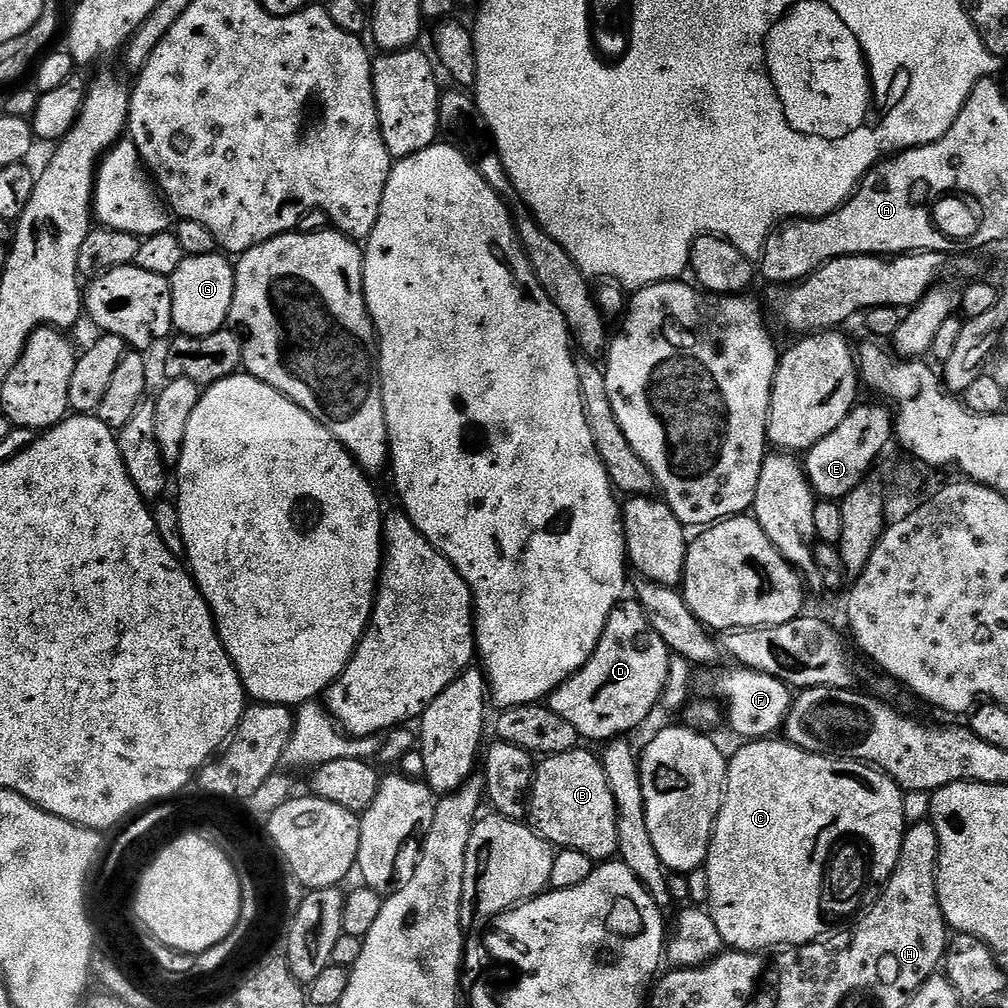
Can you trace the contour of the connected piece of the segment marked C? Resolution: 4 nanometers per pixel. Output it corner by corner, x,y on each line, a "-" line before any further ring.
765,738
741,743
736,753
731,753
728,761
728,784
724,788
724,801
712,831
712,845
708,851
708,858
704,865
706,874
710,878
710,898
708,904
714,922
718,926
718,934
722,934
725,945
737,952
758,952
765,950
780,950
785,946
809,944
819,936
825,935
825,921
820,911
820,891
824,881
824,866
828,862
838,842
845,838
859,838
866,845
870,853
870,876
877,885
883,886
894,874
900,864
900,851
904,845
906,821
904,818
904,792
899,784
895,784
885,772
874,768
870,764
862,764
859,760
841,760
831,756
823,756
817,752
807,752
796,744
789,744
784,738

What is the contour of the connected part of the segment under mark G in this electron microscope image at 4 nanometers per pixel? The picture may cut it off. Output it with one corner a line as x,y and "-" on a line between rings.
224,254
185,256
182,266
172,275
172,327
182,336
205,336
227,325
230,302
234,302
233,261

